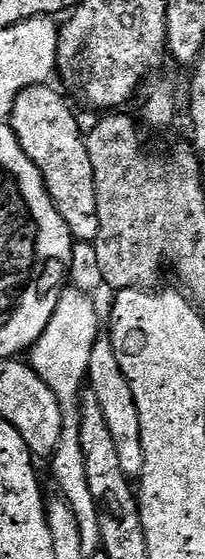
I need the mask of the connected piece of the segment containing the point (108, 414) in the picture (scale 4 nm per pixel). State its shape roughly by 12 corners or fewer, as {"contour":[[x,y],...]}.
{"contour":[[109,338],[92,350],[88,388],[104,410],[120,470],[144,470],[136,398]]}

